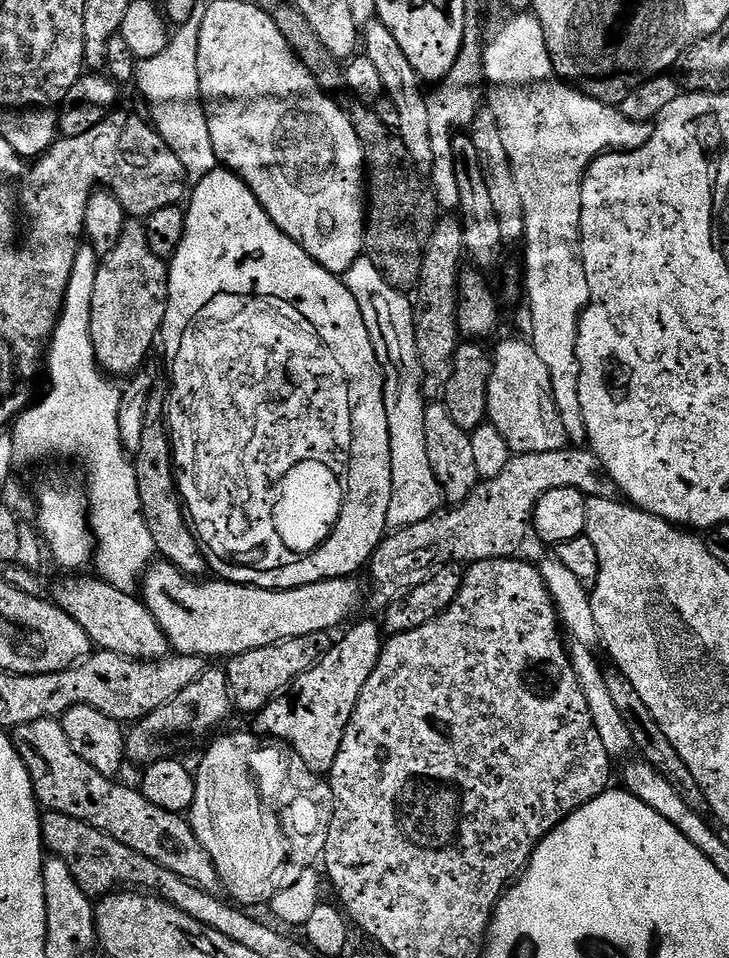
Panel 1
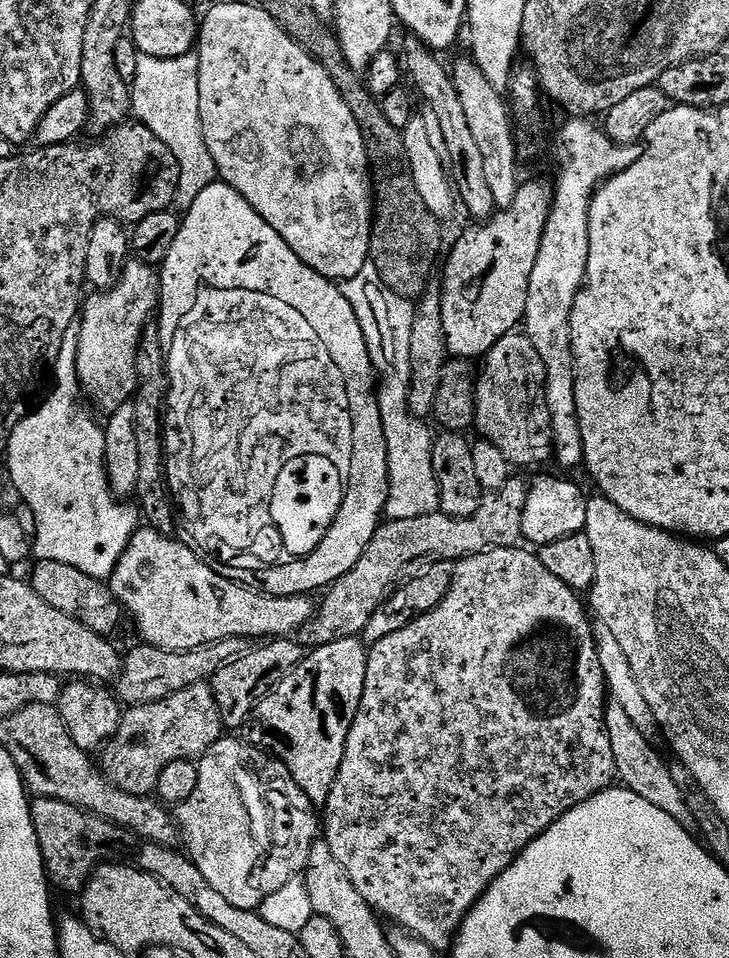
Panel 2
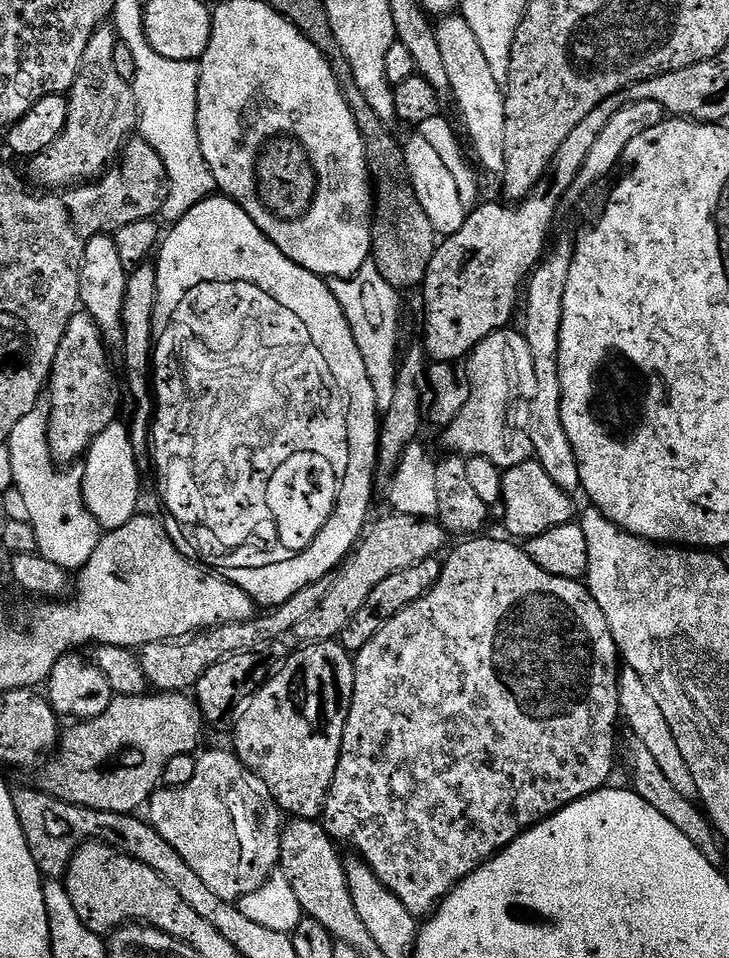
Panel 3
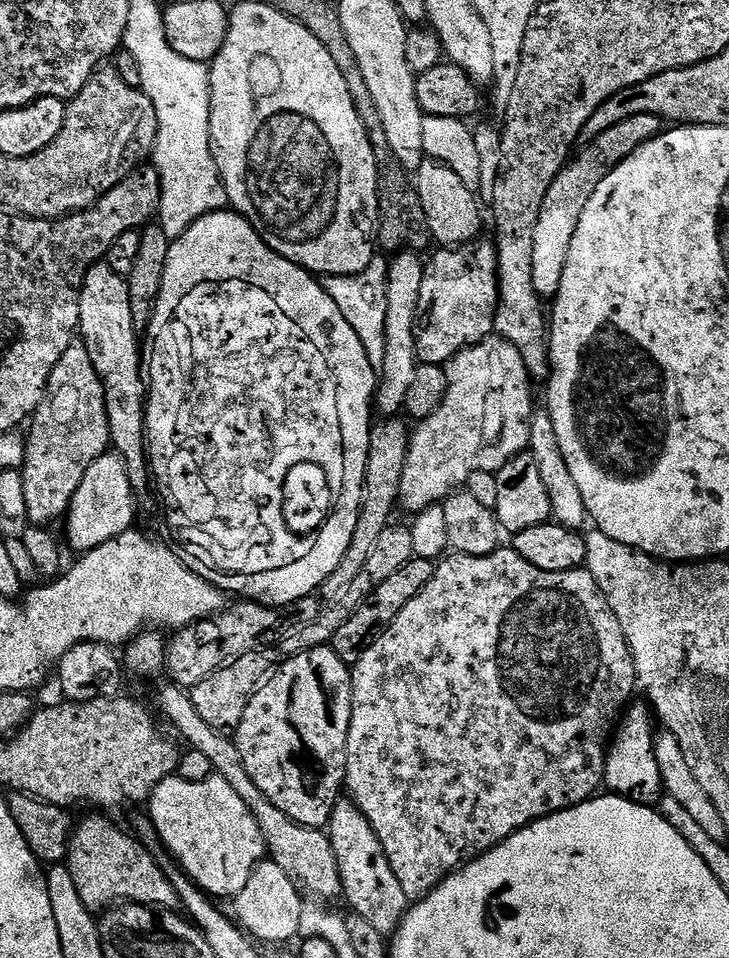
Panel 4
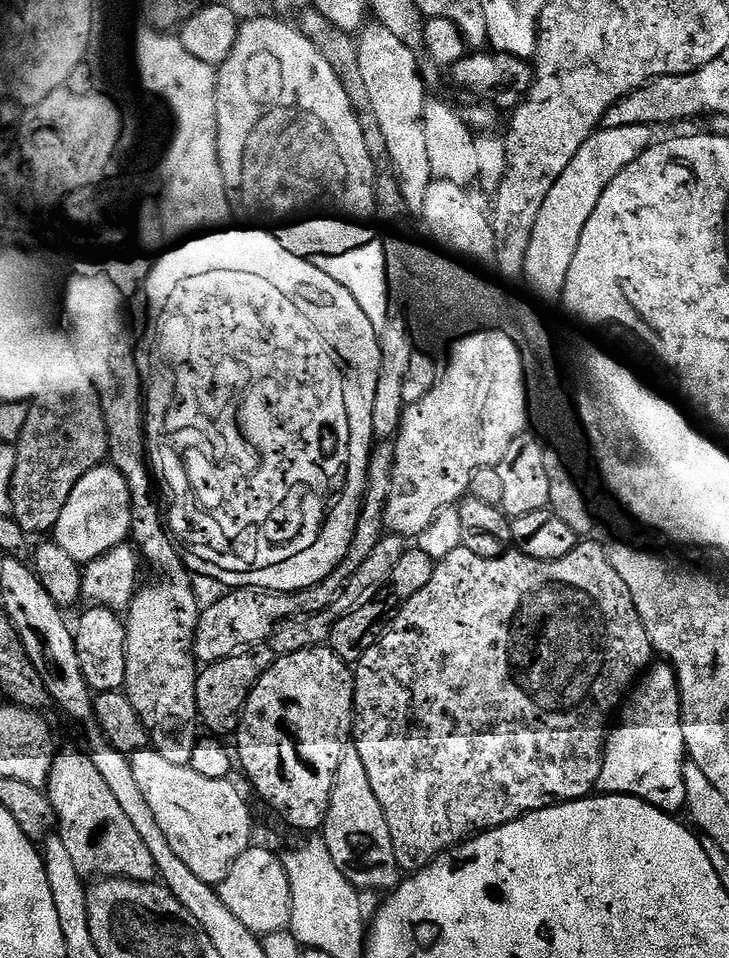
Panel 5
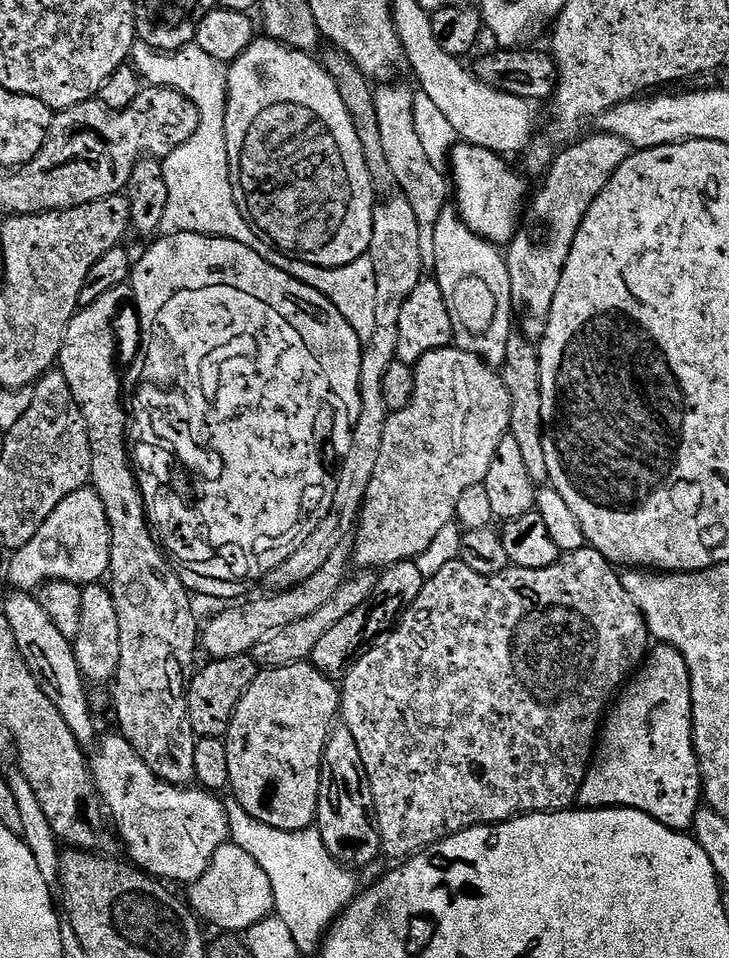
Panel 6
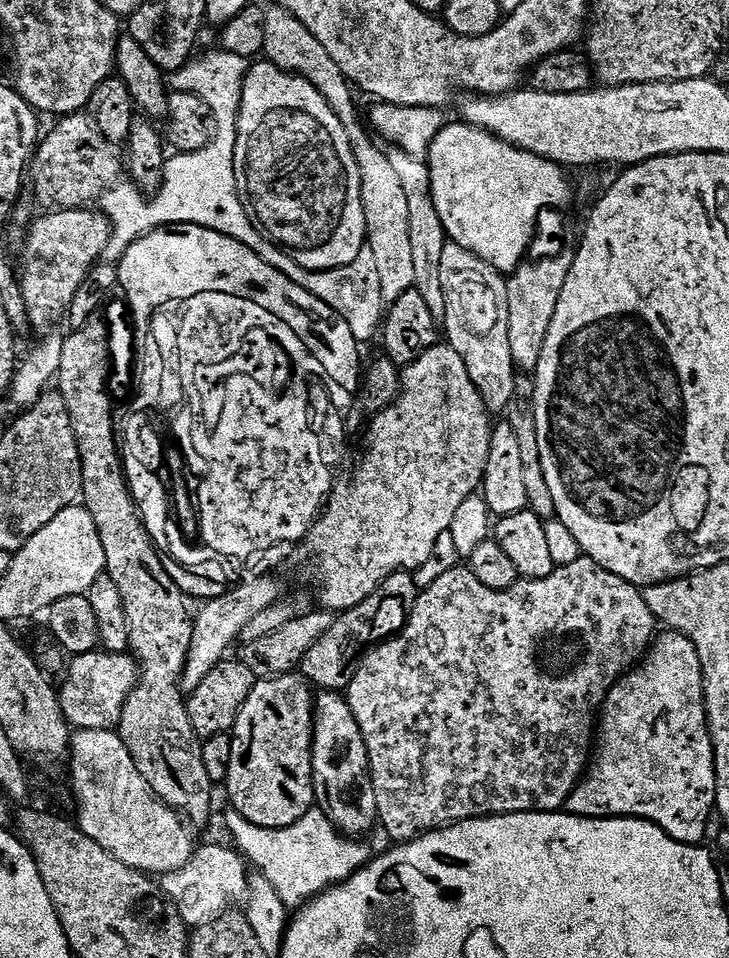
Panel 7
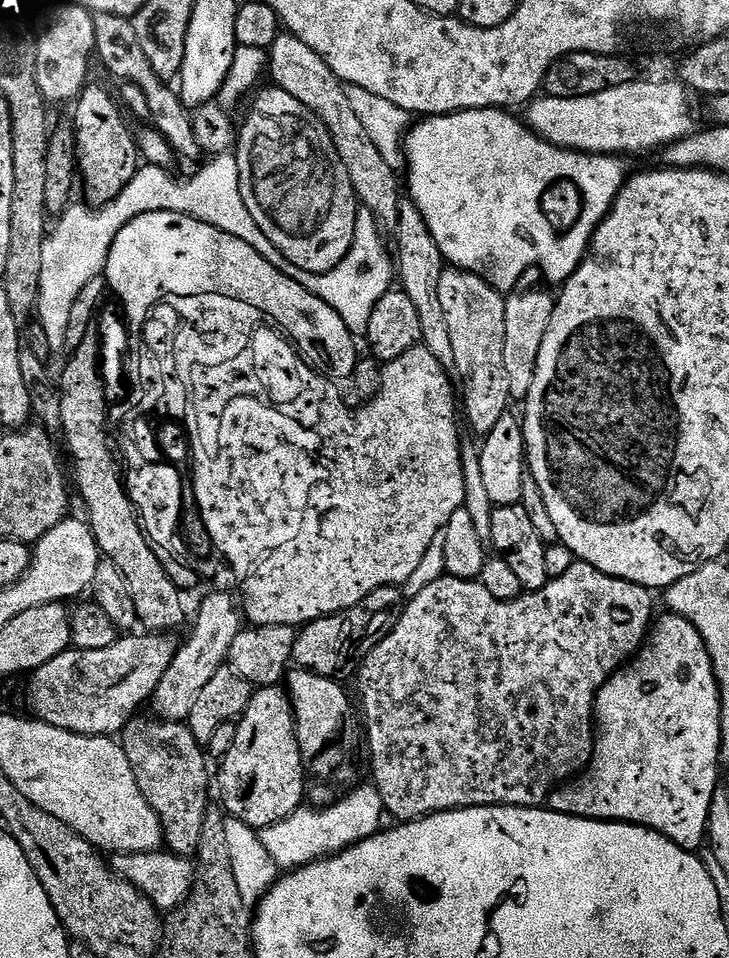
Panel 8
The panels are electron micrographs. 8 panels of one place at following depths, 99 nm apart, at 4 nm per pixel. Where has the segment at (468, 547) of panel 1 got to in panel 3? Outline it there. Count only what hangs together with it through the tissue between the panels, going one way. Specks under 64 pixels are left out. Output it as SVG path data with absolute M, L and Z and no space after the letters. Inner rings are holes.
M391 515L385 520L378 521L372 529L371 527L367 529L368 537L361 542L356 557L349 562L348 569L340 580L331 583L331 591L322 602L322 606L318 606L318 610L310 614L306 622L301 622L292 631L291 639L296 639L297 645L307 646L335 641L340 633L346 630L352 619L366 607L370 594L378 590L381 582L386 582L386 578L390 578L391 575L433 559L440 554L436 552L449 547L449 533L435 519L420 520L417 516Z

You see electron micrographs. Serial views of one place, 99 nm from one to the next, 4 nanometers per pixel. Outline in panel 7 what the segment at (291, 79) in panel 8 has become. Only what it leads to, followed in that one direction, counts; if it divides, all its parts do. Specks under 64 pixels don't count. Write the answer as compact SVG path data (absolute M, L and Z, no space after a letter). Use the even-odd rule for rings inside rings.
M279 6L264 8L264 39L263 55L267 63L278 66L295 76L306 78L326 98L330 110L338 114L346 134L350 138L350 150L354 150L354 158L358 162L358 174L362 182L362 210L366 214L366 230L368 238L366 246L374 254L374 263L378 265L378 282L382 288L385 305L393 304L402 294L415 288L414 258L410 247L410 209L406 202L406 194L390 163L387 151L374 139L367 127L360 125L359 112L352 98L353 85L338 70L334 58L322 47L322 42L298 22L298 18L290 10Z

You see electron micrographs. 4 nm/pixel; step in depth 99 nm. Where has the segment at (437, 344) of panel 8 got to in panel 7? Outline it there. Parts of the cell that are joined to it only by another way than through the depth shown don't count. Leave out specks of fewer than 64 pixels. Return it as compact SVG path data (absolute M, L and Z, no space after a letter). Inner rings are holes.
M395 146L387 149L390 163L394 165L394 171L398 173L398 179L406 194L406 202L410 209L410 247L414 258L414 282L418 294L426 306L430 306L430 314L434 314L436 321L443 321L446 314L446 300L442 298L442 274L440 262L442 250L446 243L442 218L438 218L438 210L434 206L432 197L432 183L428 173L427 163L421 157L411 156Z

